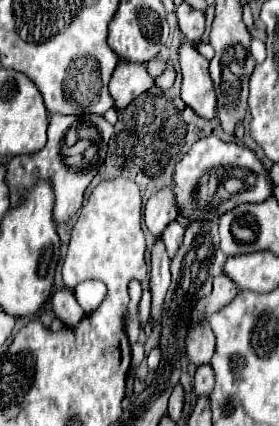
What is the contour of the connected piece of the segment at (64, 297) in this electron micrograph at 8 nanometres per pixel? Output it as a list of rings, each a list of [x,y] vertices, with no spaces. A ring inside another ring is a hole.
[[[61,288],[61,290],[55,290],[53,296],[51,296],[51,308],[55,312],[55,316],[59,320],[63,320],[67,326],[77,326],[77,322],[81,322],[81,318],[87,314],[71,288]]]

